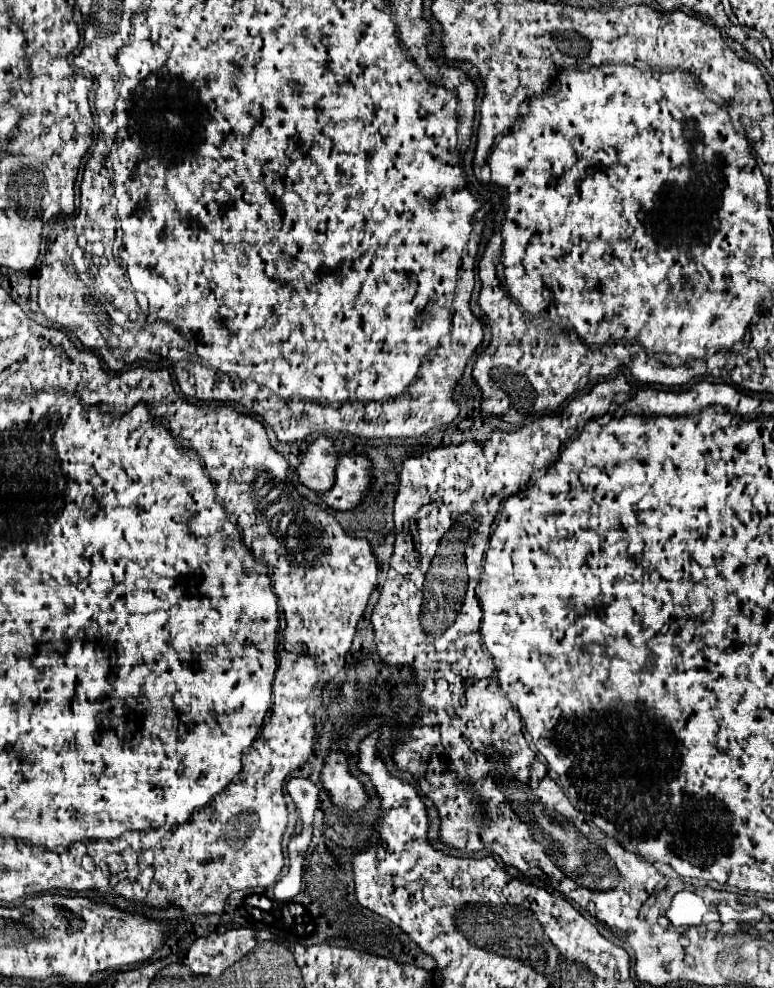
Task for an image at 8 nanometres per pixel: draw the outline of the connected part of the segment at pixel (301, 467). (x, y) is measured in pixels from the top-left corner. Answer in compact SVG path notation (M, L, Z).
M320 435L308 445L308 449L302 453L302 461L296 467L296 475L300 483L312 491L330 489L330 485L334 483L336 459L338 459L338 453L334 449L332 439Z

